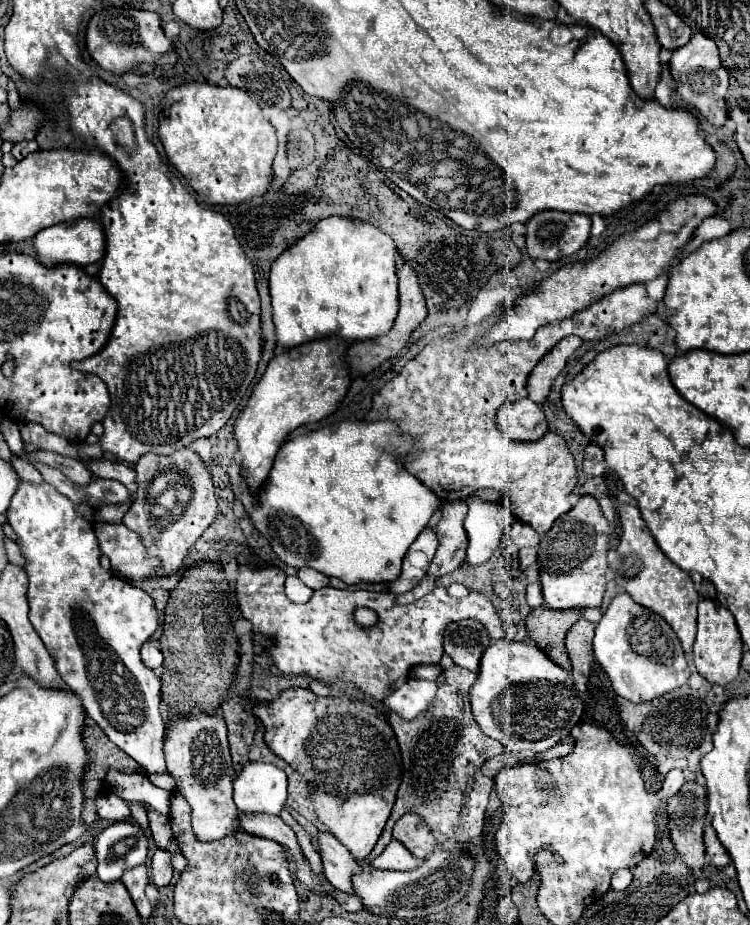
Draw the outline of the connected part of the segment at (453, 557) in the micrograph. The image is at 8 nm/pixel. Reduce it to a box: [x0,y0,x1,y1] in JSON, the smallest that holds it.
[397,500,469,604]

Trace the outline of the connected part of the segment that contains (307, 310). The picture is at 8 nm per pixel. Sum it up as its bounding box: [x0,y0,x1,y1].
[269,216,397,348]

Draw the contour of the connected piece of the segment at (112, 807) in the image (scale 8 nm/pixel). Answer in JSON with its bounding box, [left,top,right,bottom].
[95,790,131,822]

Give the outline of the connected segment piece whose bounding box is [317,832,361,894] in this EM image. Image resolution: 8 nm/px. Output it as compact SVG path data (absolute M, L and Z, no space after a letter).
M317 832L317 844L319 844L319 854L321 854L321 860L323 860L327 880L337 890L353 894L351 874L355 870L359 870L361 866L353 860L349 850L335 836L331 836L327 832Z

